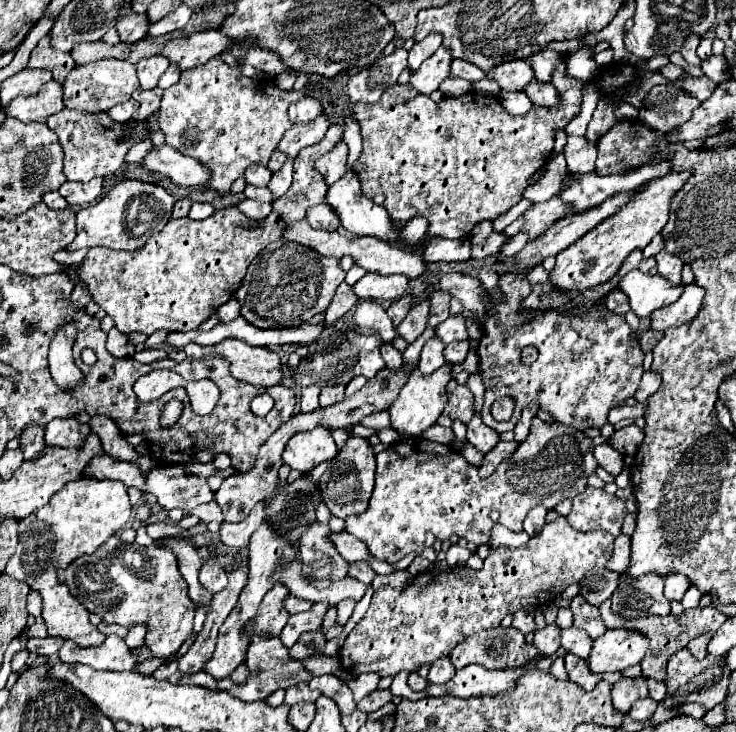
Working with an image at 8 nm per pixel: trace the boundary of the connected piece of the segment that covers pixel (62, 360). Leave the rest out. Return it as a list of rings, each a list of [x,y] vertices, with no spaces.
[[[65,324],[53,338],[51,348],[49,348],[49,372],[57,388],[67,390],[75,388],[85,376],[73,362],[71,354],[71,344],[75,340],[75,324]]]

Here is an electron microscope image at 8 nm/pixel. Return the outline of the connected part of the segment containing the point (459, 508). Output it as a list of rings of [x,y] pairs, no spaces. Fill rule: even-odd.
[[[537,416],[531,422],[529,436],[489,478],[479,478],[477,466],[453,452],[453,448],[443,448],[423,436],[401,438],[377,454],[375,488],[367,512],[349,516],[345,524],[347,532],[363,540],[377,560],[389,564],[419,550],[425,542],[425,532],[433,532],[441,542],[455,532],[475,546],[489,544],[495,526],[491,514],[499,514],[497,524],[521,532],[523,518],[531,508],[545,506],[553,510],[561,500],[575,498],[587,488],[587,478],[595,468],[591,438],[565,424],[543,422]],[[419,456],[431,458],[419,462]]]

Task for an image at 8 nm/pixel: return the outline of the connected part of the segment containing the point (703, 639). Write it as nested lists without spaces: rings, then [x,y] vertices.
[[[709,632],[709,634],[703,634],[703,636],[697,636],[697,638],[693,638],[685,648],[687,648],[693,656],[697,656],[697,658],[707,656],[707,640],[709,640],[711,636],[713,636],[711,632]]]

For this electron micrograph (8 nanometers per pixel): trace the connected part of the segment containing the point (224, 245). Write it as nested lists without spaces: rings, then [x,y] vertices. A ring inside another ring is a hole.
[[[337,118],[331,122],[327,134],[323,136],[321,142],[308,146],[301,150],[295,158],[295,170],[293,170],[293,184],[291,188],[273,202],[273,212],[269,218],[263,222],[253,222],[249,220],[243,212],[237,210],[237,206],[231,208],[221,208],[215,210],[209,218],[205,220],[191,220],[189,216],[185,218],[173,218],[169,224],[153,234],[149,242],[135,252],[129,250],[111,250],[111,248],[91,248],[89,254],[83,260],[83,270],[85,280],[89,280],[89,292],[93,302],[99,304],[101,310],[105,310],[113,320],[115,328],[123,334],[129,332],[143,332],[145,336],[151,336],[159,330],[177,330],[177,332],[189,332],[197,330],[201,322],[211,318],[221,304],[231,300],[241,286],[249,262],[271,242],[283,240],[283,234],[287,232],[289,224],[301,222],[307,216],[307,210],[311,206],[323,204],[325,194],[327,194],[327,184],[321,178],[321,174],[315,170],[315,160],[329,152],[343,136],[343,118]]]

